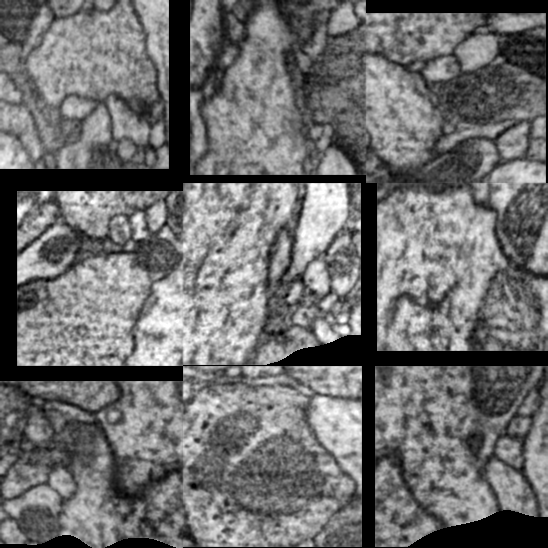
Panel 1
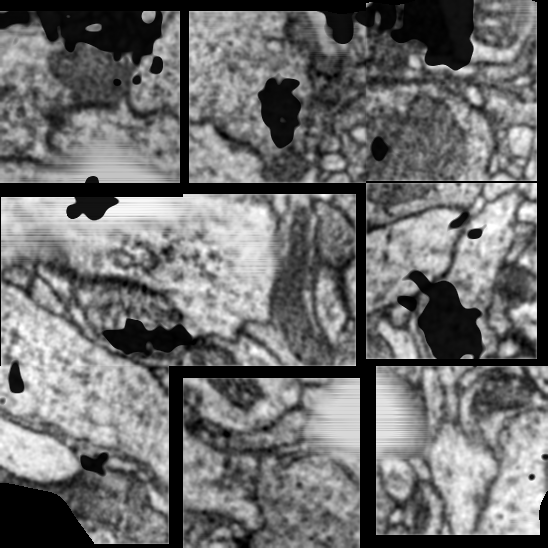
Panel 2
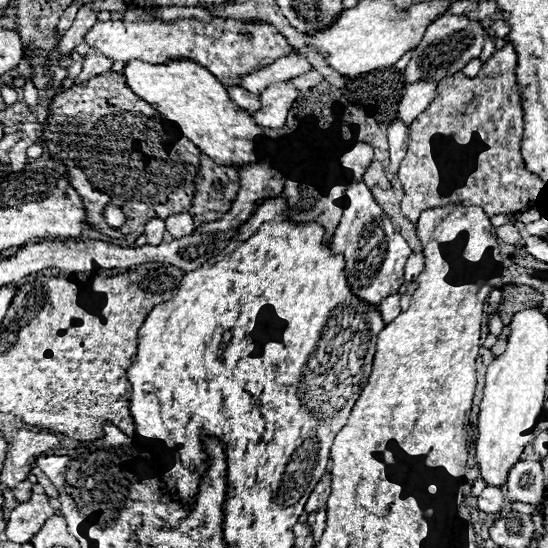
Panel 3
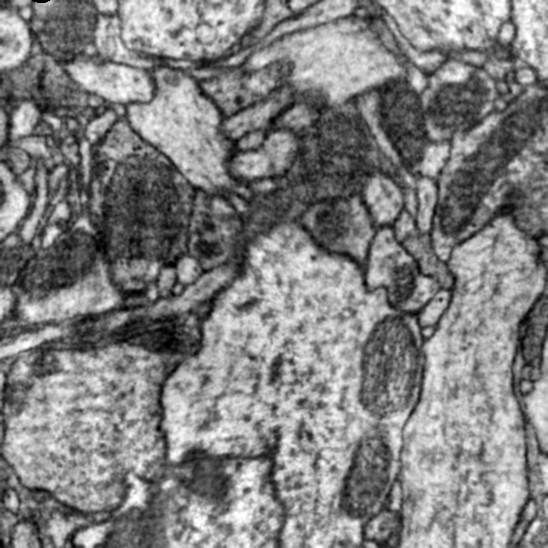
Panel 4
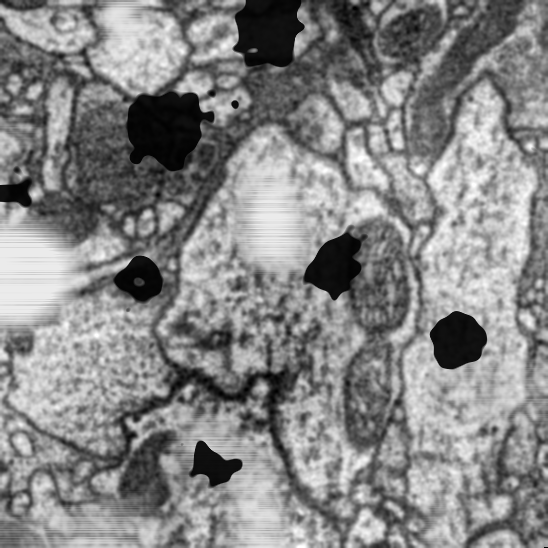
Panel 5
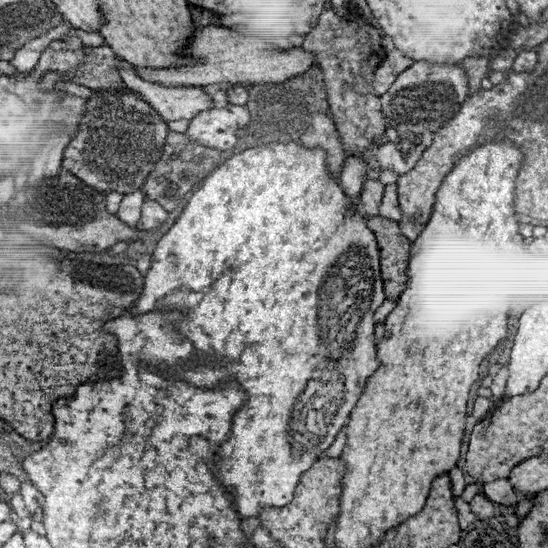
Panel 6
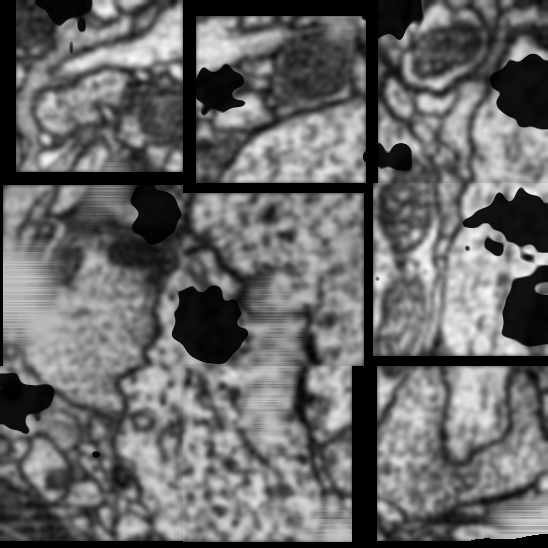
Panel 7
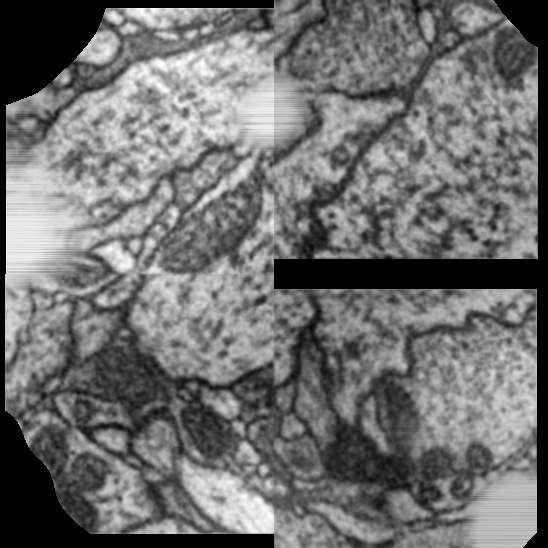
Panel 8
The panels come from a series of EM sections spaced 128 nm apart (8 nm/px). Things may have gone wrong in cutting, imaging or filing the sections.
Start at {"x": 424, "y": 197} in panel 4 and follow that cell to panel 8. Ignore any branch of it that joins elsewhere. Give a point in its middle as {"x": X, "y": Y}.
{"x": 170, "y": 217}

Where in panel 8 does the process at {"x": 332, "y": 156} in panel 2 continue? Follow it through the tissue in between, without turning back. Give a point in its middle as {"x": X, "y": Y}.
{"x": 291, "y": 425}

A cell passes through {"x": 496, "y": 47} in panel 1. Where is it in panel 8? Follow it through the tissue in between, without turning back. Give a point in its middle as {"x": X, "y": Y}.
{"x": 225, "y": 403}

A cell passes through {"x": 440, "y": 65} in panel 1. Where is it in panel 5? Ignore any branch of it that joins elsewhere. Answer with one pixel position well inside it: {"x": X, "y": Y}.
{"x": 224, "y": 81}

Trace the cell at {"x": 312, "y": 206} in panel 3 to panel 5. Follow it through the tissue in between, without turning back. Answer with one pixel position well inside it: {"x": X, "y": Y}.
{"x": 317, "y": 111}

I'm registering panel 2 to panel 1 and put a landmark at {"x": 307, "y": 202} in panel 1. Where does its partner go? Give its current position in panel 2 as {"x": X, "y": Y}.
{"x": 26, "y": 426}

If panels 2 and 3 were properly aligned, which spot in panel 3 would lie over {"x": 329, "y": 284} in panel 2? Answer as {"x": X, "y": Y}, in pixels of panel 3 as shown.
{"x": 255, "y": 195}

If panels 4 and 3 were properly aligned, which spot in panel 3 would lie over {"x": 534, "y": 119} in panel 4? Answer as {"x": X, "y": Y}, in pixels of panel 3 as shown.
{"x": 510, "y": 68}

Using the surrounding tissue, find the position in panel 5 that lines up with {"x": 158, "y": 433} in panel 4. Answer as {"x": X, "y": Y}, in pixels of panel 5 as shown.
{"x": 156, "y": 376}

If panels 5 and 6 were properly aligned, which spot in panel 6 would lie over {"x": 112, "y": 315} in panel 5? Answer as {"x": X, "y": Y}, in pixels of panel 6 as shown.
{"x": 71, "y": 300}

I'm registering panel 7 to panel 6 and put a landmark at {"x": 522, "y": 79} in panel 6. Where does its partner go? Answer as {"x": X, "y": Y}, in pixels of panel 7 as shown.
{"x": 541, "y": 0}

